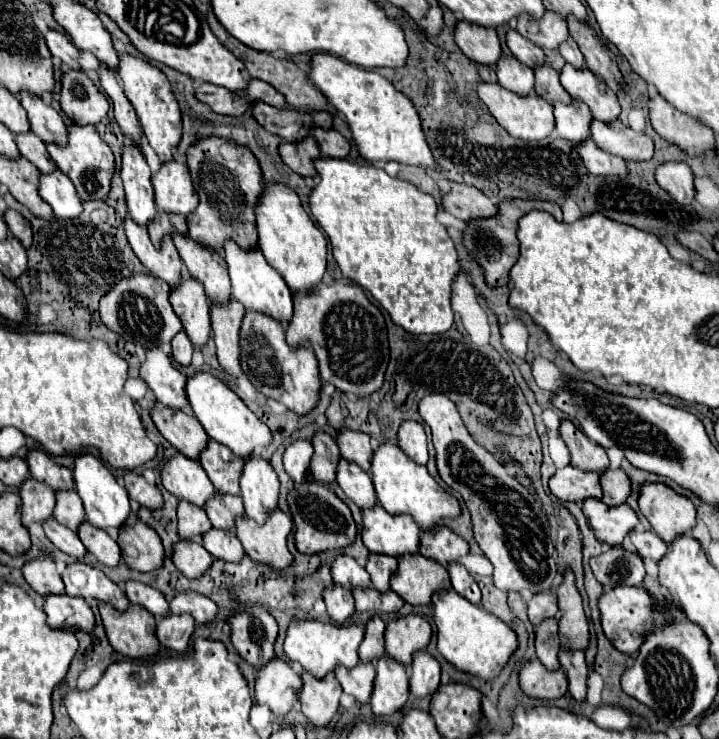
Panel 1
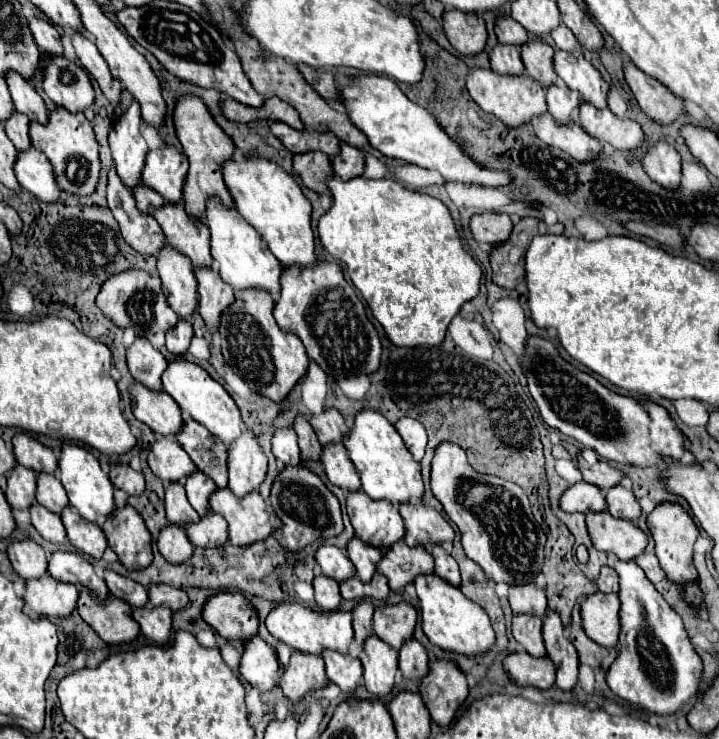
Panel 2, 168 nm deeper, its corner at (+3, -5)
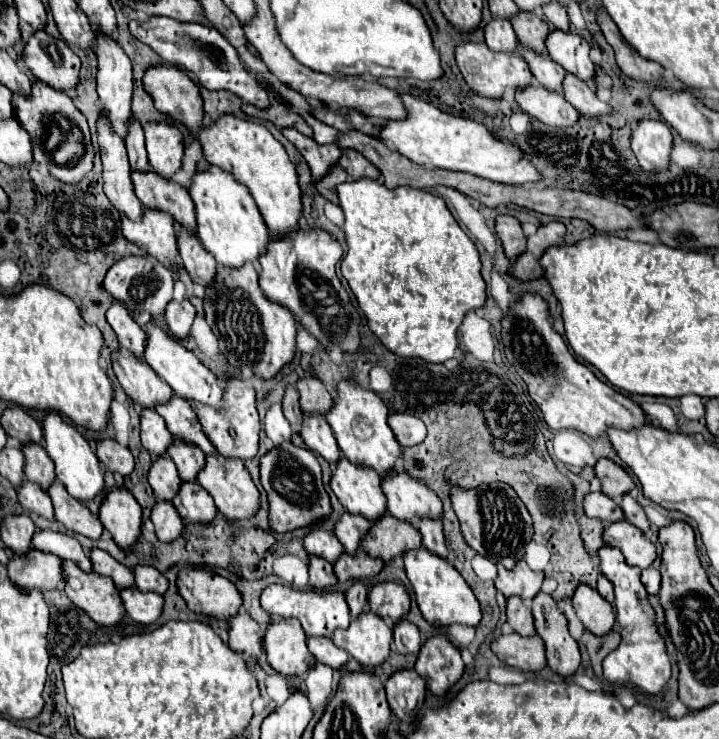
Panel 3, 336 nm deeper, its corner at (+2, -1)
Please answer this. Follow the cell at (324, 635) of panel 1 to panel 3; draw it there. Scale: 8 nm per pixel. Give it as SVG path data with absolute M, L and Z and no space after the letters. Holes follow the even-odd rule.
M270 584L262 592L262 608L270 614L270 618L296 618L306 636L326 636L332 638L332 634L342 628L346 630L350 626L350 610L346 604L346 596L340 590L294 590L284 584Z

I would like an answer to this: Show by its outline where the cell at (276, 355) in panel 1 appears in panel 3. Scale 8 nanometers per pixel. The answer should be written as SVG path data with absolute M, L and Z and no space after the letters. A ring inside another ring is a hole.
M252 264L238 270L220 270L218 282L206 290L204 298L206 320L214 330L220 352L236 370L252 368L256 376L270 380L296 356L296 320L294 316L274 302L270 302L258 284L258 272Z

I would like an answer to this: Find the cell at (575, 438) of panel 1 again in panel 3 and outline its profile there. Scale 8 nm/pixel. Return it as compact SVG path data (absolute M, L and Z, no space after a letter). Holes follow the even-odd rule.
M600 458L594 466L594 474L602 484L602 492L610 498L618 498L634 488L634 480L630 474L616 462L608 458Z

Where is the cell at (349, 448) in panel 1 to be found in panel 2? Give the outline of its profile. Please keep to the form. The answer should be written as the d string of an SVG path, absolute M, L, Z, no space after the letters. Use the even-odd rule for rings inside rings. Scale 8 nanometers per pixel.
M327 408L317 416L309 418L309 424L313 426L319 442L327 444L327 442L341 442L341 438L345 436L345 420L343 416L335 410L335 408Z

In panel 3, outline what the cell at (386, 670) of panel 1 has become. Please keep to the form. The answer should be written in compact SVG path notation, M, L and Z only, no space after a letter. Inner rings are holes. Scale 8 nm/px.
M366 610L366 614L352 620L346 630L338 630L332 640L364 668L376 668L382 666L390 656L392 628L382 618Z

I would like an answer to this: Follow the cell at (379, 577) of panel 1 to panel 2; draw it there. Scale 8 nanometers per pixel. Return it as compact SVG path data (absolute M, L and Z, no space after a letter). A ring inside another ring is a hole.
M351 538L347 544L347 556L357 570L357 576L363 582L369 582L377 570L375 564L381 560L381 550L377 550L375 546L365 546L365 542L361 542L359 538Z

